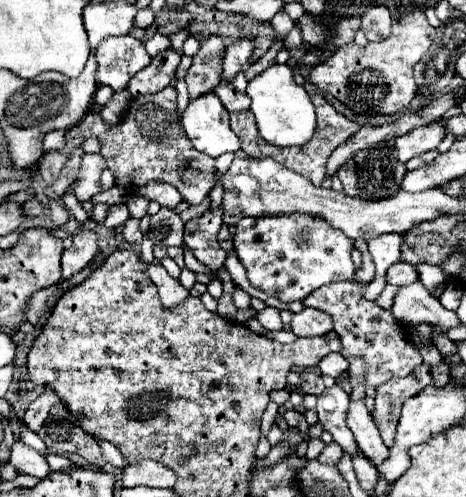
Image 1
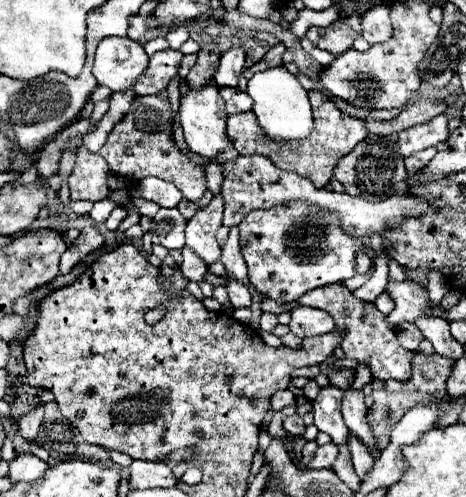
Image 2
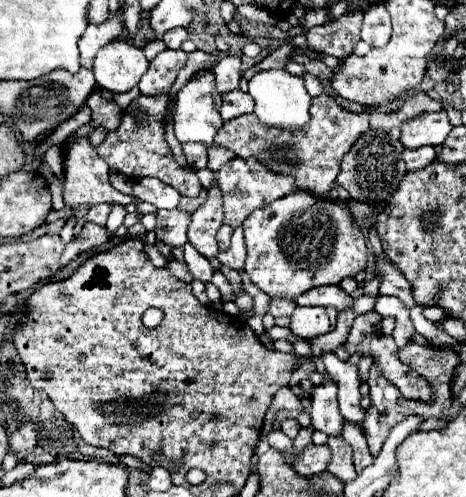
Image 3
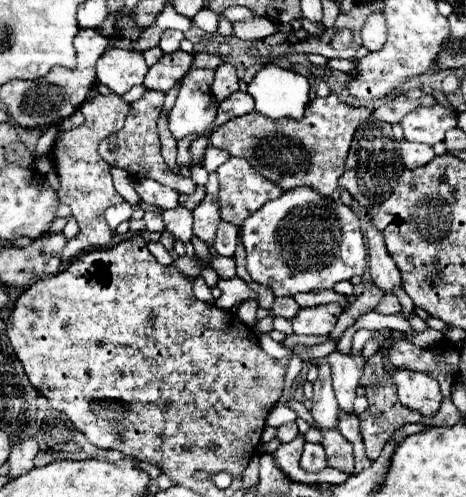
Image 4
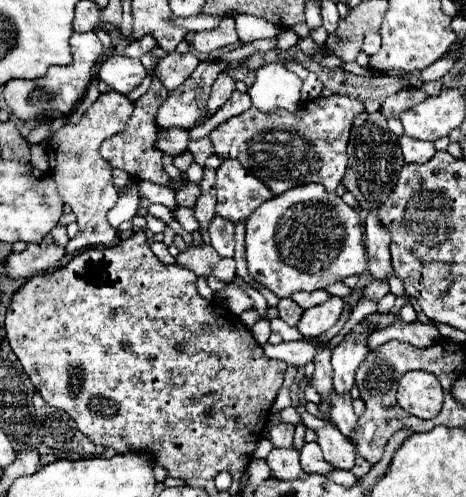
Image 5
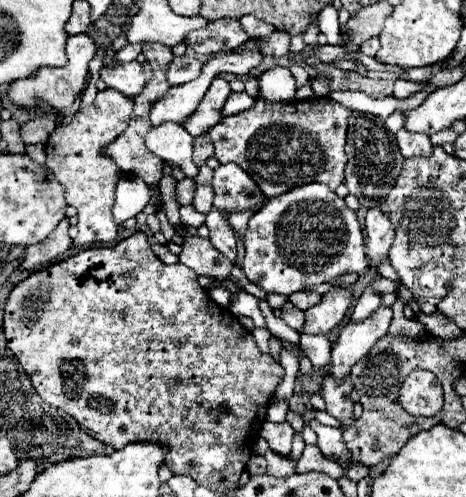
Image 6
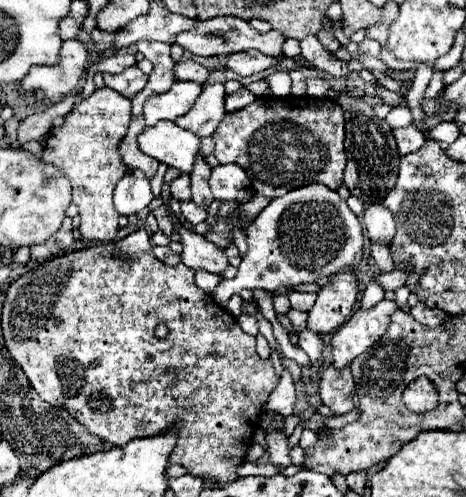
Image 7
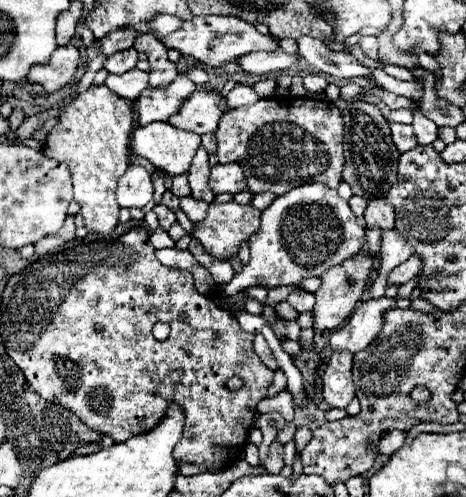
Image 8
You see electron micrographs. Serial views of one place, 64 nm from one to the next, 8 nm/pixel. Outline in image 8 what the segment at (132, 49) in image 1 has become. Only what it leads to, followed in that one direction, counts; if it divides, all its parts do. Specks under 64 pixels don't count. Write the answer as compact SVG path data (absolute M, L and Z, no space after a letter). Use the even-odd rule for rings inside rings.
M138 68L128 70L122 76L110 74L104 82L112 92L122 96L124 100L136 100L136 96L148 88L148 72L142 72Z

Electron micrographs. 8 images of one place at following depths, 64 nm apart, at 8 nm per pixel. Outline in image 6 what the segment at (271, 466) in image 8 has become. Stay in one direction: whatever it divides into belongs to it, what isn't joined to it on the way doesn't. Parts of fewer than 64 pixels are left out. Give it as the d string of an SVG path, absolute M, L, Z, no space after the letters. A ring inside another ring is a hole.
M264 422L260 428L260 436L268 442L270 450L288 458L290 456L290 444L292 444L292 436L294 430L288 422L282 424L274 424L274 422Z

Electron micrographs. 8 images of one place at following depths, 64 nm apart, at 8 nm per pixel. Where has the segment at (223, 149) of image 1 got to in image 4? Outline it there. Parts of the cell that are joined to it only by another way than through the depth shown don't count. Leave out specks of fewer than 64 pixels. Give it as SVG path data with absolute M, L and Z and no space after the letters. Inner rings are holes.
M210 68L190 70L184 76L180 92L178 92L178 98L176 98L174 106L172 106L172 110L168 112L168 128L170 128L170 132L172 132L172 136L176 140L182 140L192 132L204 132L214 122L218 104L216 104L216 100L212 96L212 90L210 90L212 82L214 82L214 70L210 70Z

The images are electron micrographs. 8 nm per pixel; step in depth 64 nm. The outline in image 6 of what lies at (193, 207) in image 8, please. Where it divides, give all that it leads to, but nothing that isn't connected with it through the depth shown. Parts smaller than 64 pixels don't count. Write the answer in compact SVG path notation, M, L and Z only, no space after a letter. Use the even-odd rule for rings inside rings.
M180 206L180 216L182 216L184 226L192 226L192 228L202 226L206 218L206 216L200 216L200 212L196 212L196 208L192 206Z

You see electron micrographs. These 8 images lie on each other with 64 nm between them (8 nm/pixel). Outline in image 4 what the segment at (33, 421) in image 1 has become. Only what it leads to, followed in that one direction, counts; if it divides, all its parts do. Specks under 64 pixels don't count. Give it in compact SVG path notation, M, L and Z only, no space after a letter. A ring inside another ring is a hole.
M24 440L24 442L18 442L14 444L12 448L12 454L8 458L8 464L10 464L10 472L8 472L8 478L12 480L14 476L20 476L24 472L30 472L34 468L34 458L38 454L38 444L36 442L30 442L30 440Z

